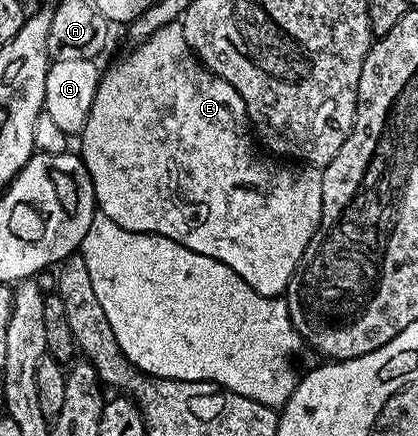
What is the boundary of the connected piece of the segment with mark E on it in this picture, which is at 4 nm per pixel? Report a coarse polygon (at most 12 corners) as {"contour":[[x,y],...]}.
{"contour":[[162,27],[101,76],[99,212],[287,290],[321,170]]}

